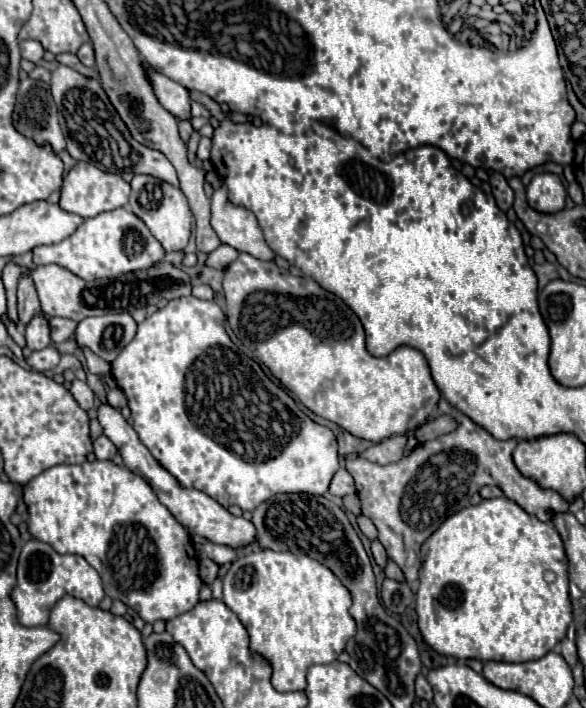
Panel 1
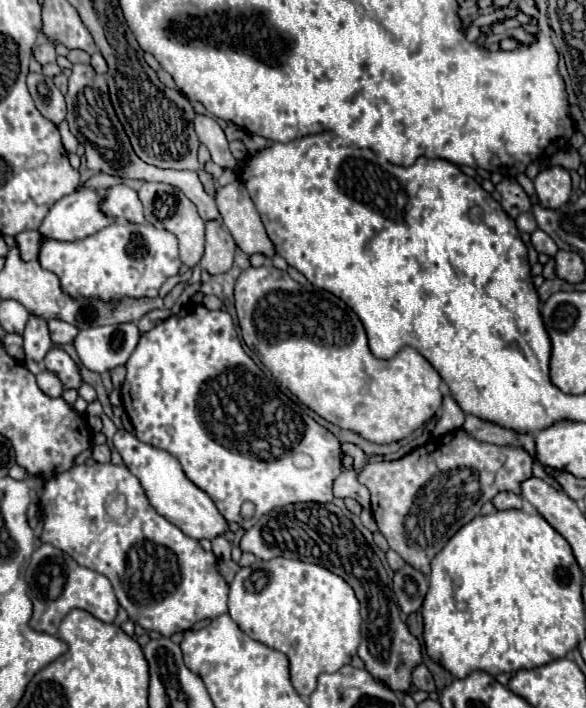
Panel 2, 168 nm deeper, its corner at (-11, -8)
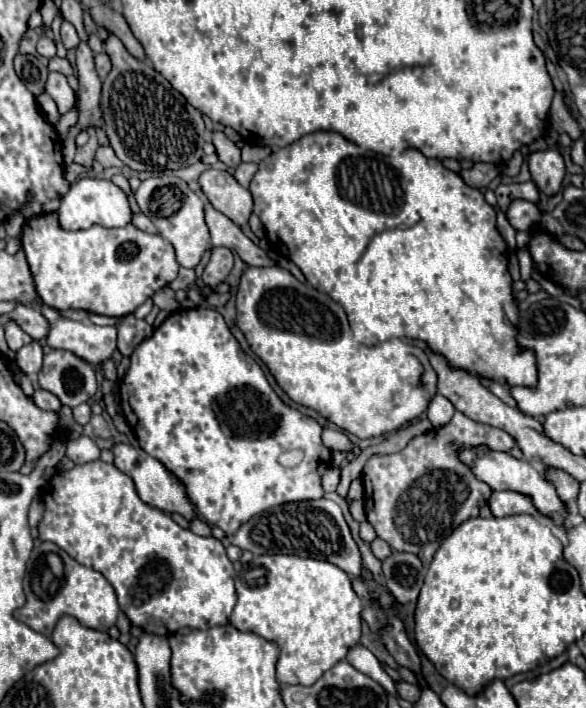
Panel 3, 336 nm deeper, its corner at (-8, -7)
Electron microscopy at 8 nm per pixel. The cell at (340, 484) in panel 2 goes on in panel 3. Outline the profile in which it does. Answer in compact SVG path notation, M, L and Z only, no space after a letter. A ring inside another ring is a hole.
M328 467L322 475L322 487L324 491L336 491L336 485L340 481L340 469L336 467Z

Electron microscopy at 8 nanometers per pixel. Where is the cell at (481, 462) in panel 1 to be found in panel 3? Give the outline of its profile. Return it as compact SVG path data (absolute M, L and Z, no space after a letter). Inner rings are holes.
M456 411L448 425L410 439L402 451L372 455L362 471L366 517L374 525L376 535L396 551L418 555L424 565L430 565L440 543L452 529L470 517L478 517L480 507L492 493L486 483L480 483L472 471L452 455L452 447L460 447L460 443L484 443L494 451L508 451L514 447L506 431L478 423ZM416 479L418 487L414 487Z

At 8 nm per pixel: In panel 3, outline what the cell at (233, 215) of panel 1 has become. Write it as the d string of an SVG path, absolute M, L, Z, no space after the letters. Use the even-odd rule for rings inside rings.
M206 169L198 177L198 183L214 209L224 213L236 225L248 223L252 213L252 195L234 179L234 175L220 169Z

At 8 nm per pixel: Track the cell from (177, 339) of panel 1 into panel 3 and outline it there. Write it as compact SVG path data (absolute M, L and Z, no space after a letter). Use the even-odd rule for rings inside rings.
M196 307L196 309L178 309L176 313L172 313L160 327L156 327L156 331L152 333L152 337L144 339L136 349L134 353L130 355L130 369L126 373L126 377L122 379L122 385L120 385L120 405L122 405L122 411L124 411L124 417L126 421L136 429L136 435L138 435L138 443L140 447L156 457L186 489L186 495L190 499L190 503L196 507L196 513L208 523L208 525L216 525L220 527L222 531L226 531L226 537L232 537L240 525L244 525L250 517L254 517L256 513L264 511L264 509L270 509L274 505L282 505L282 503L290 503L290 501L308 501L308 499L320 499L324 495L324 489L320 487L320 477L322 473L330 467L332 463L332 451L328 447L324 447L322 439L320 439L320 433L322 433L322 427L302 415L300 411L288 407L286 403L282 403L282 399L274 393L274 389L270 387L270 383L266 381L264 377L264 371L254 363L252 357L248 357L238 341L234 339L234 335L230 333L224 317L214 311L214 309L206 309L206 307ZM292 449L300 449L304 451L304 459L302 463L298 463L296 467L282 467L278 463L278 455L282 455L284 451L292 451Z

